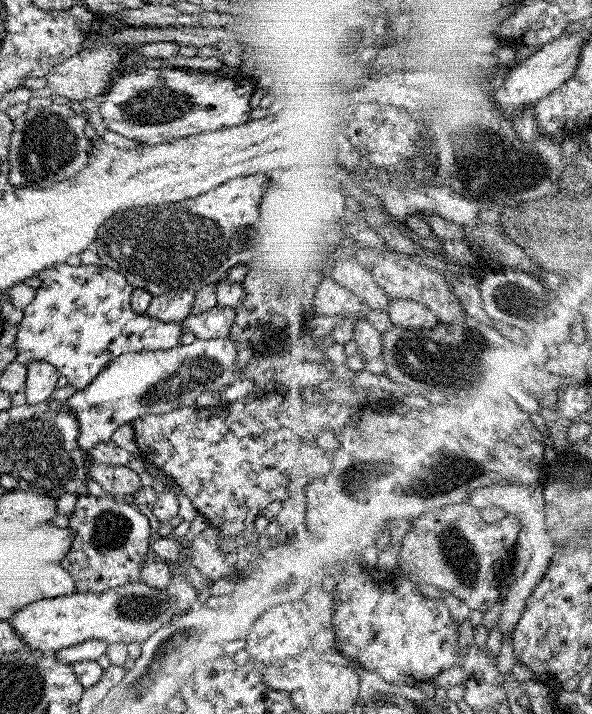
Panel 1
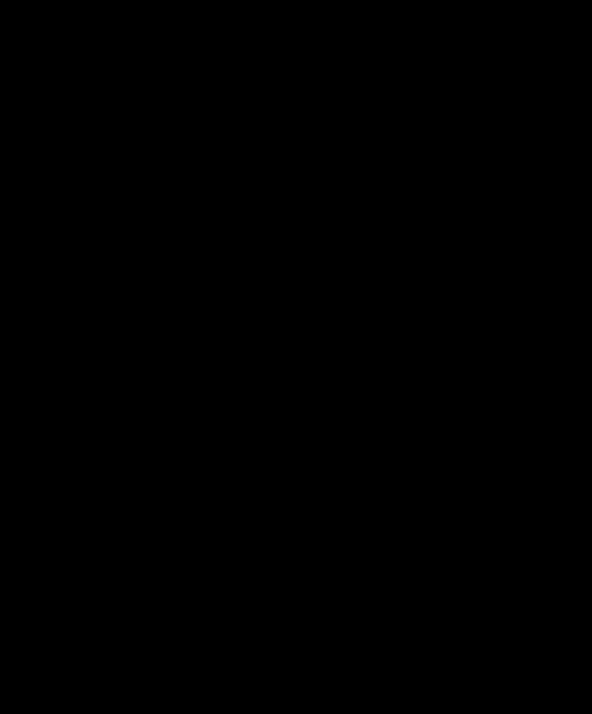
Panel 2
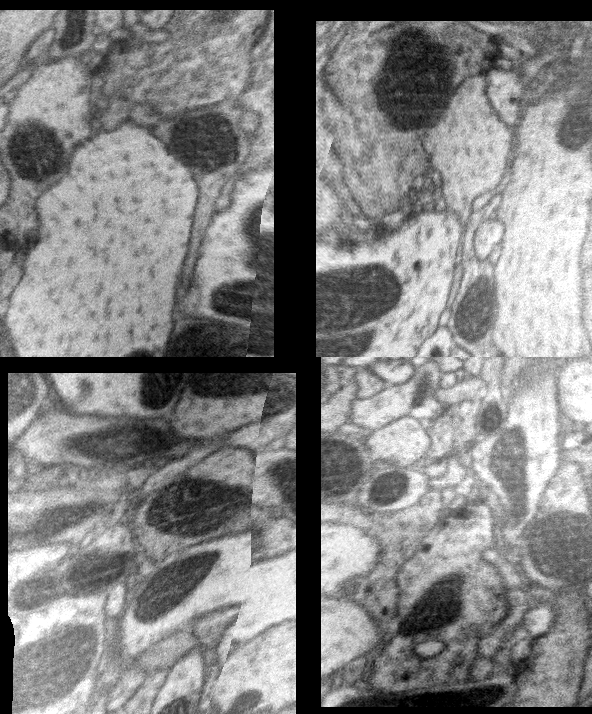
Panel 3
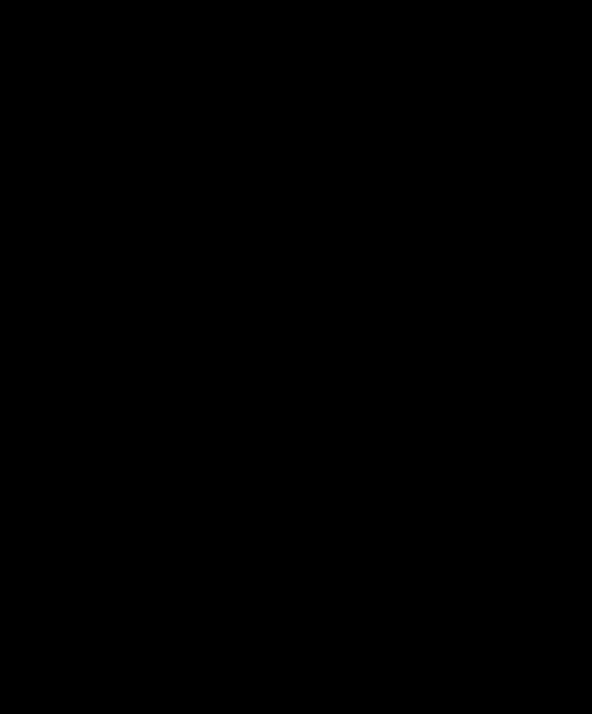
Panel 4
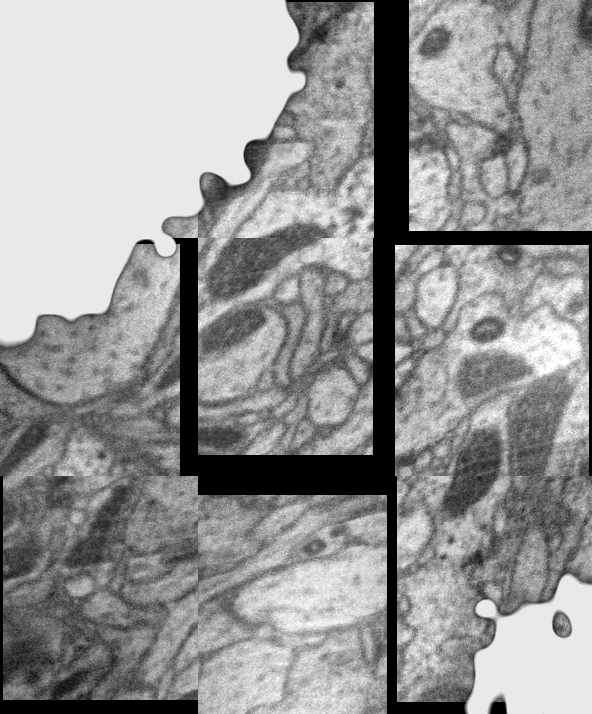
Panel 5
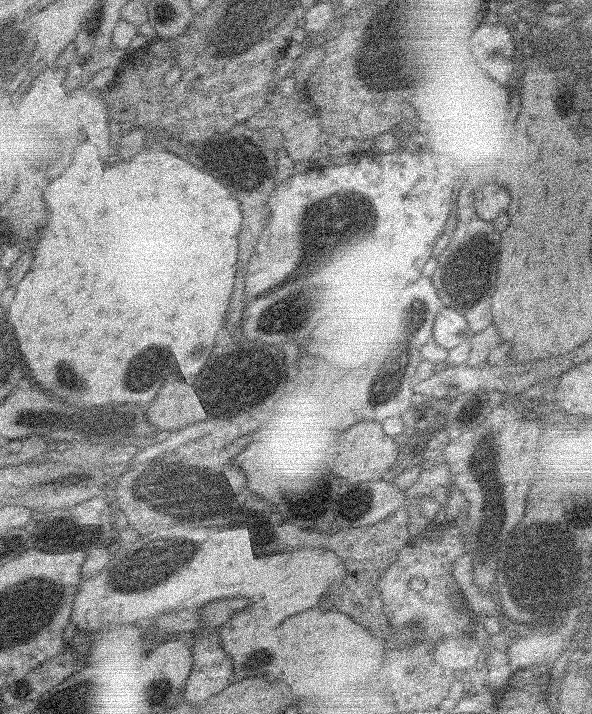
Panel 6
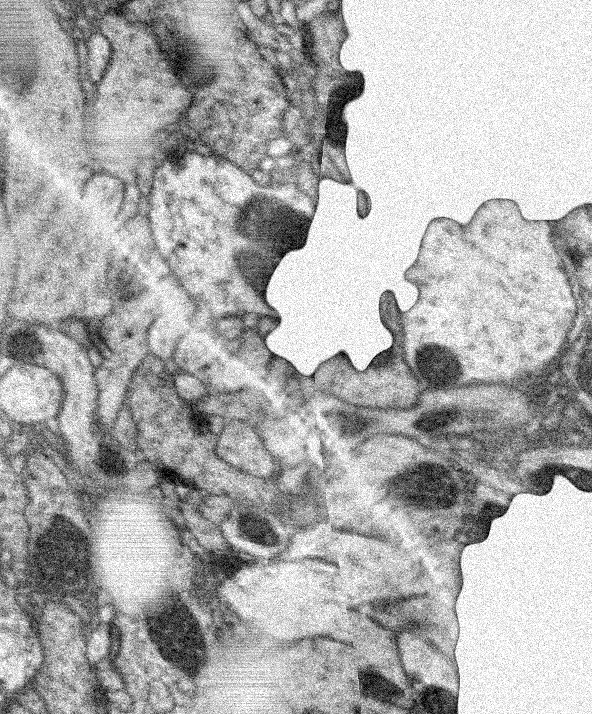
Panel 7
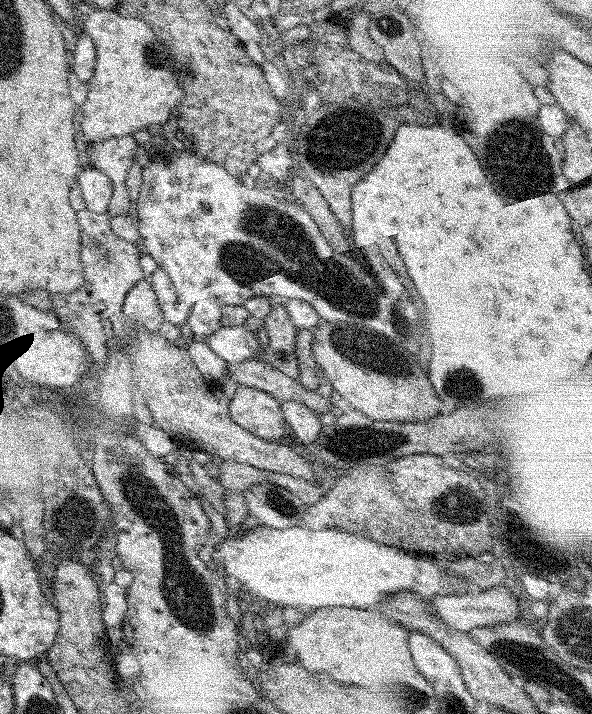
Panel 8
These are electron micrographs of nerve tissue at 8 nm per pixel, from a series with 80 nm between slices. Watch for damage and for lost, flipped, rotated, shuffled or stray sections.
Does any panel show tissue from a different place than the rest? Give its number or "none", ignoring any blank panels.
1

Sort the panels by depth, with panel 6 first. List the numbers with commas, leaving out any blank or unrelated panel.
6, 3, 7, 8, 5

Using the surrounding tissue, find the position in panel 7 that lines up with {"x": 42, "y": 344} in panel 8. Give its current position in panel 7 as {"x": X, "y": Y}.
{"x": 29, "y": 377}

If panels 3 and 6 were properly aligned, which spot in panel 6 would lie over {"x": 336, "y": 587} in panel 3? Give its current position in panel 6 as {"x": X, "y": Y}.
{"x": 324, "y": 605}

